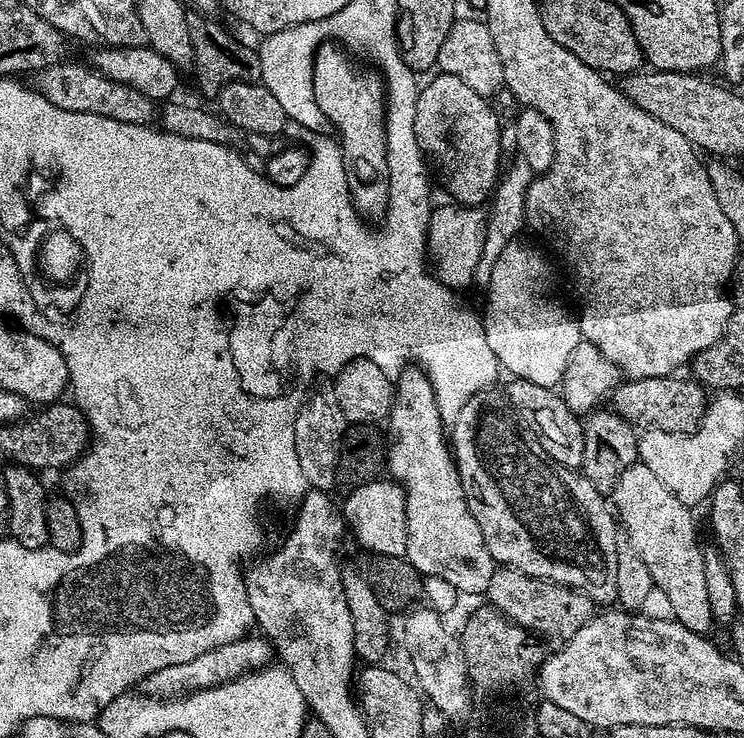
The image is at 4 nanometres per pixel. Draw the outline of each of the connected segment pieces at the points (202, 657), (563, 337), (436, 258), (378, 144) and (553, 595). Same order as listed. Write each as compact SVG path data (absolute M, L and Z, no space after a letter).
M260 634L252 635L245 635L243 640L223 644L214 650L206 650L206 654L198 654L198 658L190 658L190 662L178 662L174 666L162 666L162 670L154 670L154 674L142 681L143 695L170 700L178 696L187 696L188 693L203 688L217 688L220 684L229 684L246 672L269 667L274 660L271 640Z
M513 242L498 254L498 262L490 270L490 282L486 286L488 297L484 300L482 323L486 342L490 342L490 350L494 350L496 363L509 373L509 377L538 382L538 386L555 389L560 379L566 374L566 362L570 362L570 354L574 346L581 340L579 323L564 309L562 301L556 297L556 284L552 281L552 268L528 244Z
M447 202L433 207L428 223L428 243L426 256L434 269L434 275L441 284L453 290L461 290L476 279L476 267L482 258L482 246L486 234L486 212L480 206L461 206Z
M327 42L316 49L313 62L313 90L318 107L329 119L339 137L344 155L344 181L361 217L383 217L390 198L390 169L384 141L385 85L379 75L363 72L343 47Z
M497 567L490 578L486 599L491 607L504 613L509 620L545 641L569 640L574 634L578 634L578 630L582 630L582 626L586 626L586 622L594 615L593 602L586 594L537 576L531 576L517 568Z

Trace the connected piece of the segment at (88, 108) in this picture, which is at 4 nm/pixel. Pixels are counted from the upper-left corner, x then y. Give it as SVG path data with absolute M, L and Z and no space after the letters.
M61 62L35 73L34 88L44 95L53 106L82 114L98 114L102 118L114 118L118 122L127 124L148 126L153 123L154 102L150 98L146 98L146 94L138 94L138 90L134 90L134 86L126 86L122 82L114 82L114 78L106 78L89 67L87 63L84 63L85 65L68 63Z

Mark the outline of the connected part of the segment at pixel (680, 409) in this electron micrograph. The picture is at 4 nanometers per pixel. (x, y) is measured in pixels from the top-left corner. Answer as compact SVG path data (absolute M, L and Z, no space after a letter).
M673 374L621 382L610 393L611 411L617 412L637 430L653 428L667 432L694 432L705 419L710 396L703 384L692 378L683 380L682 377L683 375Z

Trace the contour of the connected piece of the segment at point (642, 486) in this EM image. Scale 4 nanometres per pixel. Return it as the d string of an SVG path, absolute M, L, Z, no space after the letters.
M639 462L631 464L616 480L616 486L610 492L610 500L623 531L629 536L631 551L636 552L642 562L646 562L646 570L650 570L653 585L662 589L666 598L670 598L673 617L692 632L711 633L714 621L710 614L710 598L706 596L704 554L702 544L696 541L696 524L692 521L693 509L678 502L678 498L674 498L674 494L670 494L666 486L662 486L661 480L645 464Z

